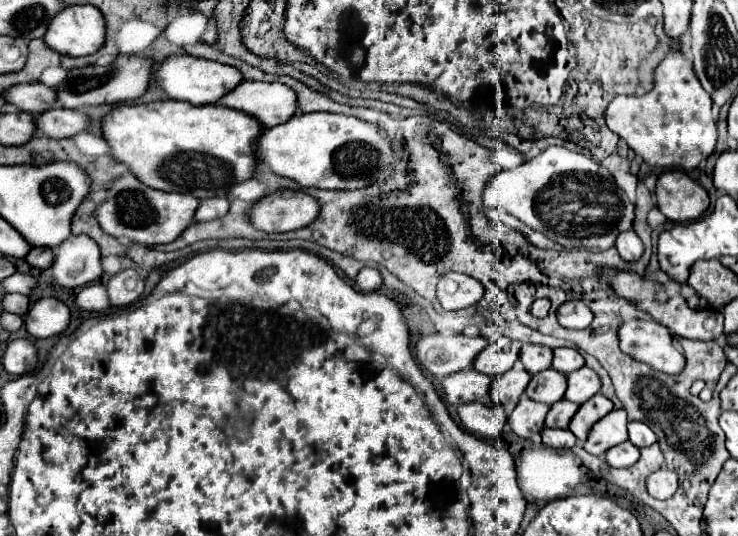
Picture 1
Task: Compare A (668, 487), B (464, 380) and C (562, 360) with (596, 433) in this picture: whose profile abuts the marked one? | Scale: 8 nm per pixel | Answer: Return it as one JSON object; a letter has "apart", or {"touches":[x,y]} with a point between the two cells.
{"A":"apart","B":"apart","C":"apart"}

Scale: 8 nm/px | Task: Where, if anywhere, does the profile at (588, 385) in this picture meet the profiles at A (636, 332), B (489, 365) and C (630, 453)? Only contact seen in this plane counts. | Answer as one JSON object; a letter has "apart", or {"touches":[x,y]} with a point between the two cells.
{"A":"apart","B":"apart","C":"apart"}

